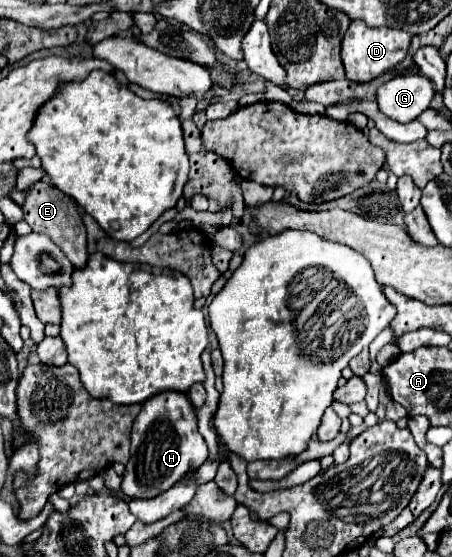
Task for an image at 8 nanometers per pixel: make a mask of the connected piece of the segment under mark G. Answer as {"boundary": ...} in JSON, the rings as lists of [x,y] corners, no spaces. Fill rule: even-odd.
{"boundary":[[[396,76],[382,84],[376,94],[380,112],[396,122],[416,120],[432,102],[434,84],[426,76]]]}

